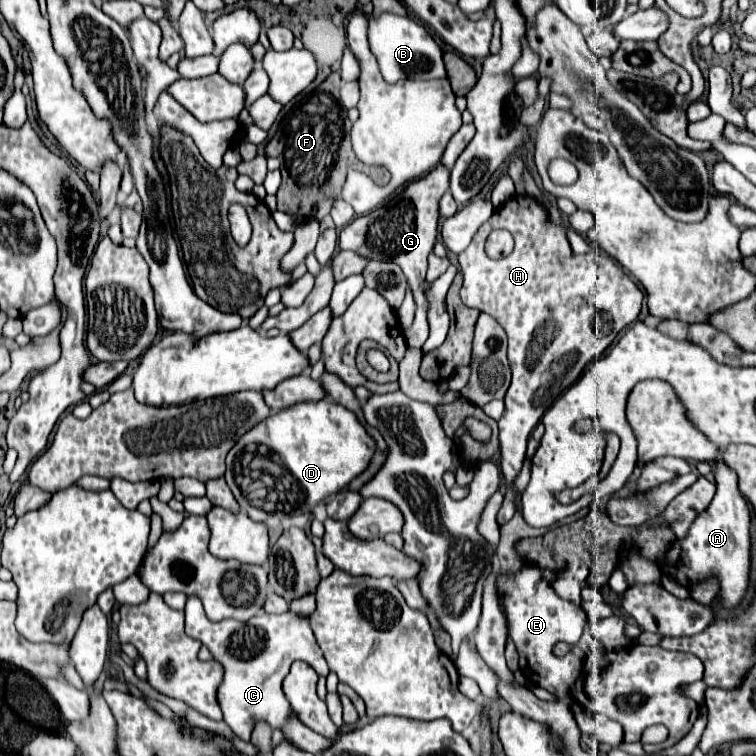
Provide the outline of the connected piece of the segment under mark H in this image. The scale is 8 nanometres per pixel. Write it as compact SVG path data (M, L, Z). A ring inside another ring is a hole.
M513 194L503 206L495 210L495 214L477 230L471 246L459 254L459 266L463 272L463 286L459 292L463 304L493 316L509 338L509 364L513 370L513 380L505 396L505 414L499 420L499 468L503 484L509 488L521 472L529 434L539 424L545 410L549 410L551 404L573 382L577 382L591 360L605 352L625 326L637 320L643 304L643 292L603 250L593 248L587 254L575 254L569 246L565 226L555 224L545 206L529 194ZM497 228L511 230L515 238L513 252L501 260L489 258L483 250L489 232Z

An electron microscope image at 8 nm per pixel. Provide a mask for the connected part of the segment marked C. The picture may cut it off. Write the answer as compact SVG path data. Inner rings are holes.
M187 596L185 630L189 636L201 640L209 648L213 660L223 666L223 680L217 690L217 700L223 710L223 722L239 738L249 742L253 726L257 722L267 722L273 730L281 730L285 740L297 746L299 750L319 754L325 748L329 748L327 738L319 734L315 736L315 732L309 730L297 717L290 716L290 703L281 690L281 682L295 660L311 664L319 676L329 674L329 666L321 654L321 648L317 646L317 640L313 636L307 618L295 616L293 612L285 612L279 616L277 614L255 616L249 622L237 622L237 620L211 622L203 612L201 600L197 596ZM255 658L257 658L257 670L255 670Z

